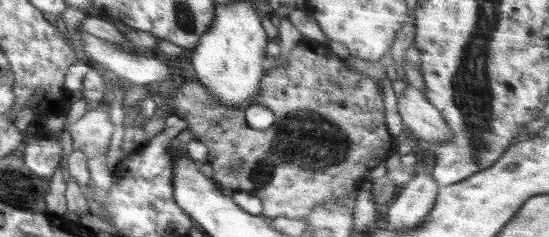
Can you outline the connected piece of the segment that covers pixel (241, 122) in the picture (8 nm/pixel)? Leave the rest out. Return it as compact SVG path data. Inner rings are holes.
M302 42L297 47L294 47L290 54L289 61L286 64L287 67L268 66L260 79L258 92L256 92L254 96L250 96L248 100L244 100L244 102L240 104L240 108L228 108L228 106L220 104L220 102L216 100L216 96L200 81L197 81L196 78L193 81L188 81L180 85L176 92L167 99L172 113L182 116L182 119L188 122L188 129L195 135L196 140L204 143L209 150L207 164L213 170L212 179L220 185L220 188L230 187L230 189L236 192L248 192L256 195L256 197L260 198L262 203L264 203L262 205L262 216L270 219L282 216L296 219L304 218L309 215L310 211L312 211L316 205L322 205L322 203L326 203L326 201L336 201L336 199L348 197L348 195L358 187L358 183L360 183L364 177L370 175L370 171L372 171L374 167L380 165L380 163L384 163L384 161L386 162L388 156L394 152L394 137L390 135L387 127L381 85L377 79L372 79L372 77L368 77L368 75L362 75L362 73L353 71L342 59L339 59L332 53L328 47L314 42ZM252 103L260 103L260 105L264 105L264 107L267 107L274 113L274 122L267 129L253 130L252 127L248 126L244 111L247 107L250 107Z

